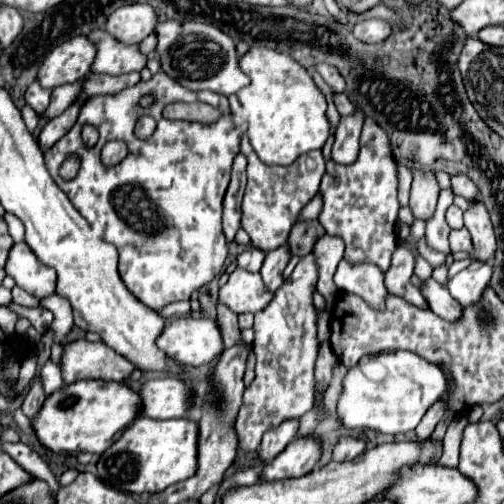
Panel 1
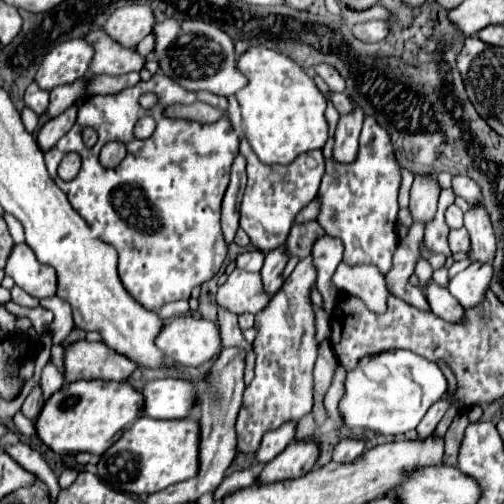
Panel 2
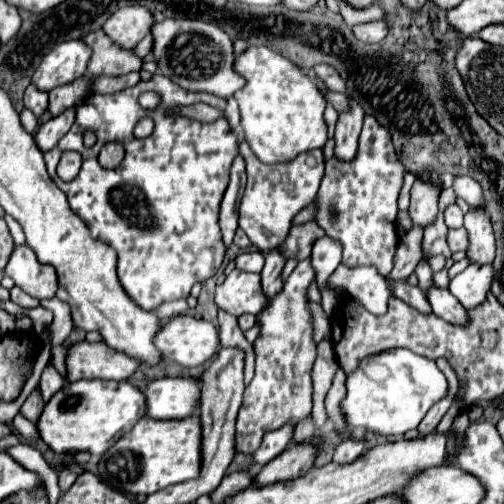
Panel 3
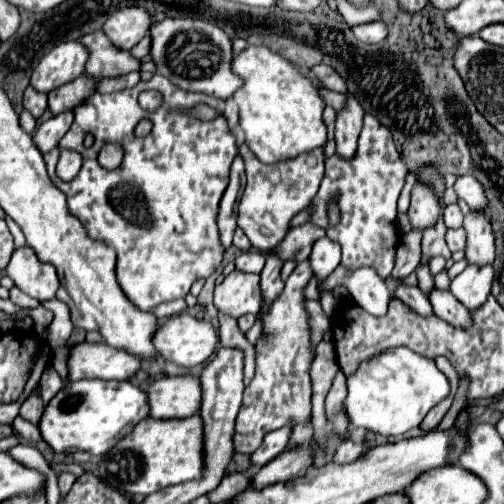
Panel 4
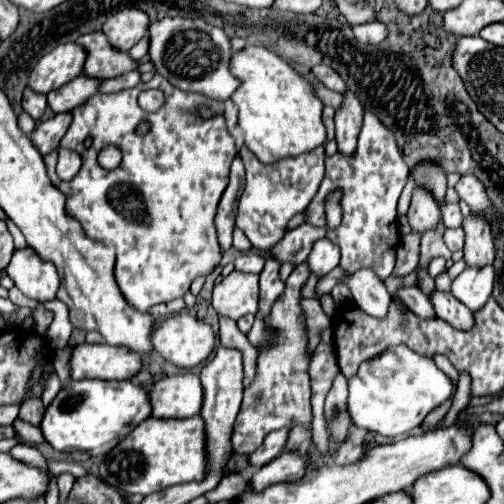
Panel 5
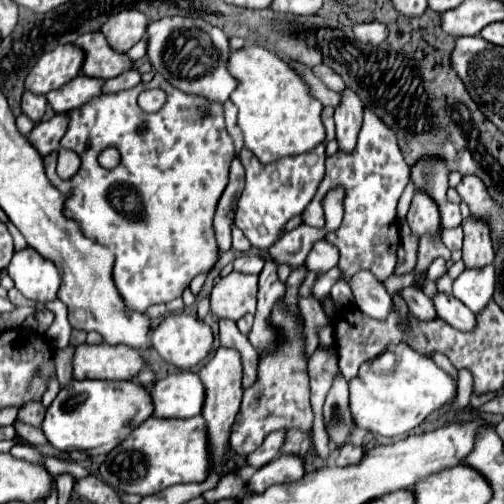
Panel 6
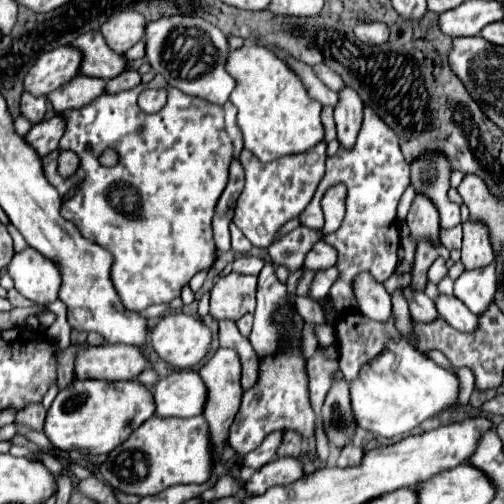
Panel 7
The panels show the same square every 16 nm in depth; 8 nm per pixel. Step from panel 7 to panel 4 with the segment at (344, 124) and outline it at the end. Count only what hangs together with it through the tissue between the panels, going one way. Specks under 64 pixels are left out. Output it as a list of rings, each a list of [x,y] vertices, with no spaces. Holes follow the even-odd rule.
[[[346,92],[346,104],[336,112],[336,154],[350,158],[356,152],[356,140],[362,130],[364,110],[352,92]]]

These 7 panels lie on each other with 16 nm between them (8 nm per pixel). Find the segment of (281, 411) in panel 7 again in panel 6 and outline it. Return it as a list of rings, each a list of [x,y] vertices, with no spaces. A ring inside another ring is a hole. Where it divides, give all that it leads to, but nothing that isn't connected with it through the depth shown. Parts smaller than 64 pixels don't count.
[[[300,266],[288,276],[284,304],[278,304],[272,312],[272,324],[282,328],[282,338],[278,342],[276,352],[270,352],[268,356],[264,356],[264,360],[258,362],[256,384],[244,390],[242,406],[230,432],[230,446],[240,456],[246,456],[248,452],[256,450],[266,438],[266,434],[274,430],[274,426],[302,430],[310,438],[310,450],[314,448],[314,440],[312,440],[314,412],[310,408],[310,386],[308,386],[308,372],[306,372],[308,360],[304,358],[302,330],[298,328],[298,322],[296,322],[296,314],[298,314],[296,296],[298,296],[298,284],[302,282],[304,274],[306,274],[306,268]]]

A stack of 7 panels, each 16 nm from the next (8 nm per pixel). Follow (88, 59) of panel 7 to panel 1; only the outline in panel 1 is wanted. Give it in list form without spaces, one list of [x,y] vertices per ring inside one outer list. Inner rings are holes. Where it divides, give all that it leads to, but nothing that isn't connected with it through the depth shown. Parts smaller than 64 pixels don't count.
[[[94,30],[88,34],[88,40],[96,44],[96,60],[92,62],[90,72],[96,74],[126,74],[138,72],[146,66],[146,56],[138,52],[138,46],[124,46],[114,40],[106,30]]]

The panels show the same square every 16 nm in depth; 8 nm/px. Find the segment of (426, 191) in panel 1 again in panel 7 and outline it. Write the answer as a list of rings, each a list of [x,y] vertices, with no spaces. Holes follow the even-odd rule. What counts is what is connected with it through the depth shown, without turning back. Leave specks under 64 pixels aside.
[[[426,196],[414,198],[408,218],[406,218],[406,224],[410,228],[410,236],[416,242],[430,240],[432,244],[440,244],[440,240],[438,240],[438,212],[436,212],[436,206]]]

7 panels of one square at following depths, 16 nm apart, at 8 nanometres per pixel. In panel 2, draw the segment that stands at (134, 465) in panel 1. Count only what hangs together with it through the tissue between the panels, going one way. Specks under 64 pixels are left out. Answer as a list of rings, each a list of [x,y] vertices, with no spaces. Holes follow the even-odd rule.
[[[142,416],[98,462],[98,476],[110,488],[126,494],[152,494],[166,486],[190,480],[200,470],[200,422],[198,418],[152,420]]]

